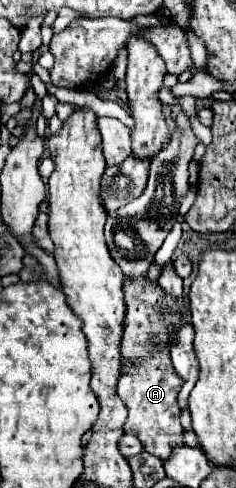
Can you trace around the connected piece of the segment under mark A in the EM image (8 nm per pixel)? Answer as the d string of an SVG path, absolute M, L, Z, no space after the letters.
M145 278L125 280L123 286L127 316L125 330L121 340L121 356L125 374L119 378L117 396L129 410L125 432L133 434L141 440L143 450L167 460L175 446L185 446L183 426L179 422L179 406L177 392L183 380L175 374L171 364L169 342L175 324L181 320L177 302L167 296L157 282L147 282Z

